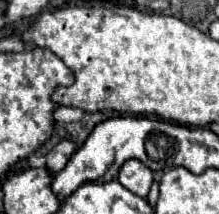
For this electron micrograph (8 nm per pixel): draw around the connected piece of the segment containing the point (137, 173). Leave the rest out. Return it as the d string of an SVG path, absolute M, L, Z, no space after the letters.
M127 160L119 172L117 178L127 190L131 190L133 194L147 198L149 188L153 184L153 172L139 160Z

